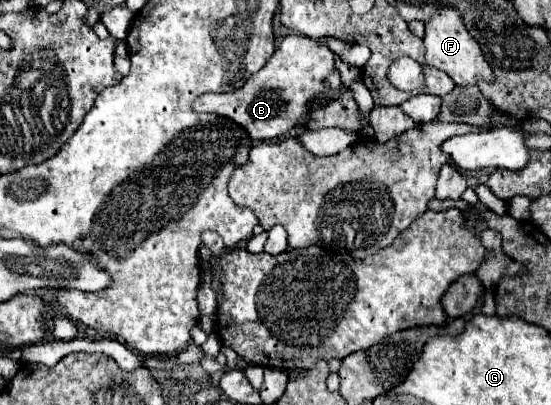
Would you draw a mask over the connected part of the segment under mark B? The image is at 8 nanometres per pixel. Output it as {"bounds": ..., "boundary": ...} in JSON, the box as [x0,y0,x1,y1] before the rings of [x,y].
{"bounds":[194,33,342,141],"boundary":[[[300,33],[286,35],[276,53],[268,59],[268,63],[258,73],[254,73],[240,89],[230,93],[204,93],[194,101],[194,111],[226,115],[238,125],[244,125],[254,141],[268,141],[288,135],[304,121],[314,101],[330,101],[342,89],[340,71],[334,65],[336,55],[328,47],[330,39],[332,37],[312,39]]]}

